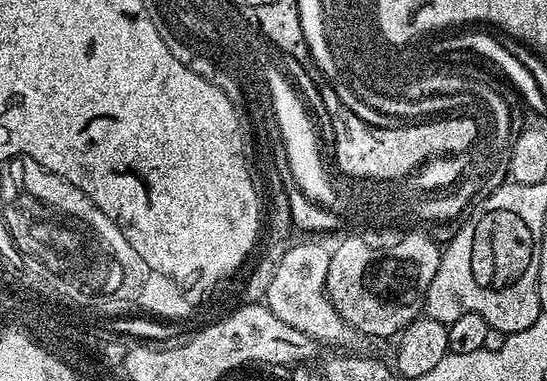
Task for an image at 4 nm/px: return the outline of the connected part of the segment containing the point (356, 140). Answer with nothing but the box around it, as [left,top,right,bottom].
[330,115,479,176]

